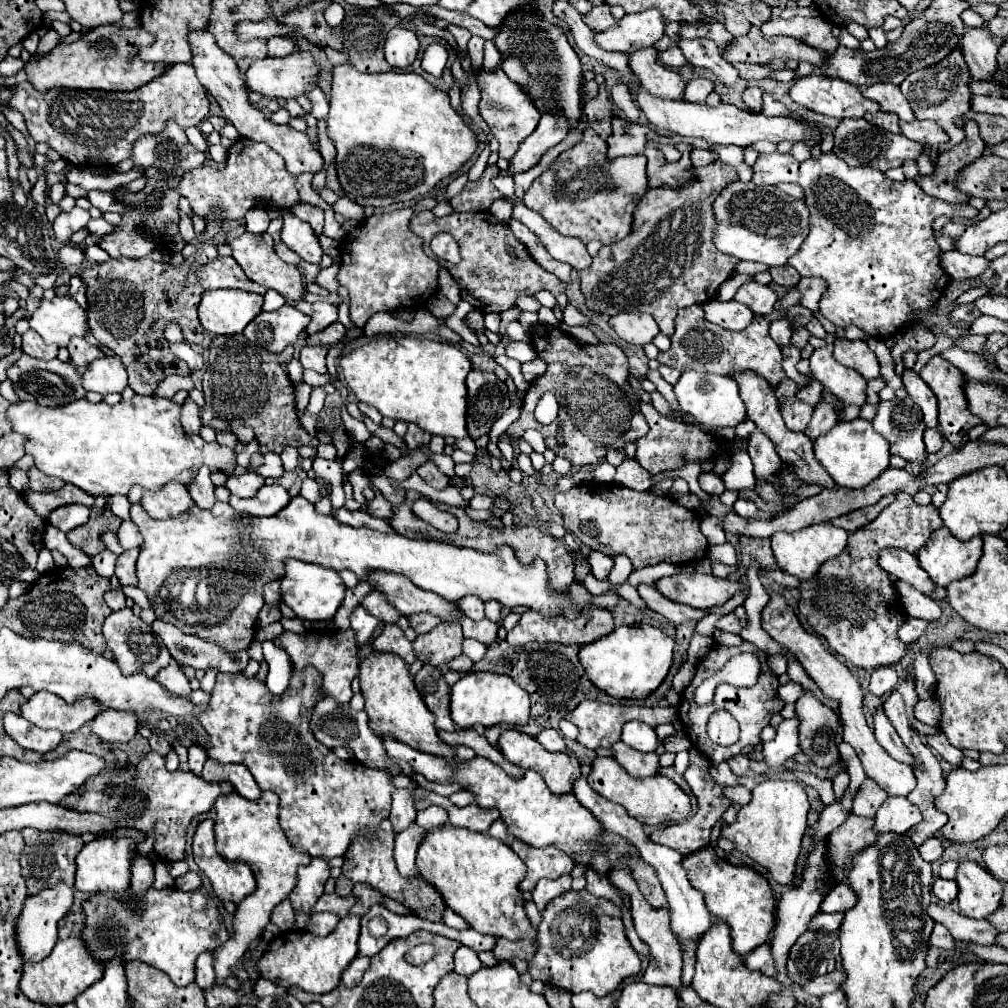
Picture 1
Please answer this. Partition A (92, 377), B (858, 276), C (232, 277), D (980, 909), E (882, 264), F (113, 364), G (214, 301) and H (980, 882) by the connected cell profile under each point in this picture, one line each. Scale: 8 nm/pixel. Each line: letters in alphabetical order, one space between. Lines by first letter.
A F
B E
C
D H
G

